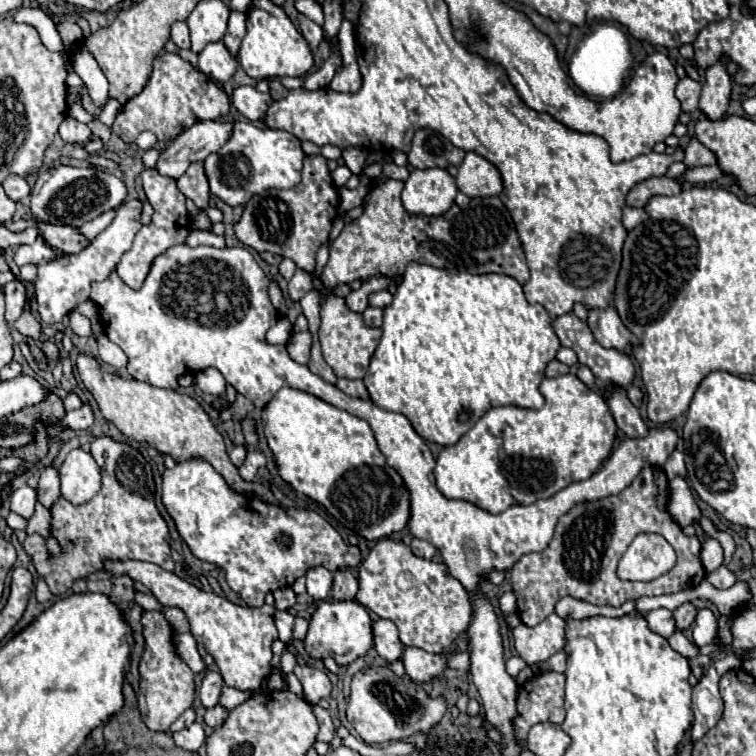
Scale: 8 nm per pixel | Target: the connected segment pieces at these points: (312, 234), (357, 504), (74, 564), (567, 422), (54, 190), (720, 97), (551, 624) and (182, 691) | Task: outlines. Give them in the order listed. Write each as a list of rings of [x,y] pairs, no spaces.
[[[322,155],[304,157],[300,185],[282,191],[268,189],[254,195],[246,203],[246,215],[242,215],[234,231],[244,245],[256,251],[270,251],[282,257],[290,257],[300,269],[312,273],[316,267],[316,251],[328,243],[338,205],[340,195],[326,167],[326,159]]]
[[[282,387],[264,407],[264,435],[276,457],[278,473],[296,491],[322,503],[344,527],[378,541],[400,533],[410,521],[410,493],[378,451],[370,425],[310,393]]]
[[[106,435],[92,439],[90,453],[92,453],[92,457],[96,459],[96,463],[100,465],[100,471],[102,471],[100,491],[88,503],[82,503],[82,505],[74,505],[74,503],[66,501],[64,497],[60,497],[50,507],[50,513],[54,513],[50,535],[62,545],[62,553],[58,557],[54,557],[46,549],[46,539],[38,534],[27,535],[26,541],[24,541],[24,551],[32,557],[36,573],[48,583],[48,587],[54,595],[66,593],[72,587],[72,581],[88,577],[90,573],[99,571],[99,565],[104,565],[106,561],[140,559],[140,561],[148,561],[148,563],[159,565],[166,571],[174,569],[174,561],[172,561],[170,555],[168,523],[164,521],[164,517],[160,515],[160,511],[156,509],[156,503],[154,503],[156,483],[154,483],[150,463],[142,457],[142,453],[136,447],[132,447],[128,443],[122,443],[122,441],[116,441],[112,437],[106,437]]]
[[[566,373],[560,377],[544,377],[540,381],[540,393],[546,403],[542,409],[522,407],[492,407],[456,445],[444,447],[436,459],[436,485],[446,499],[464,499],[484,511],[506,511],[512,505],[530,505],[538,499],[548,499],[574,481],[590,477],[608,459],[616,425],[610,415],[606,399],[588,389],[576,375]]]
[[[58,165],[42,173],[30,193],[32,215],[42,223],[82,227],[86,221],[102,215],[104,211],[116,209],[126,199],[126,187],[120,177],[100,171],[96,167],[64,167]]]
[[[722,55],[714,65],[706,69],[706,85],[702,87],[702,95],[700,95],[700,109],[710,119],[720,119],[728,109],[730,89],[732,89],[732,81],[726,71],[728,63],[730,57]]]
[[[558,615],[546,617],[536,627],[518,625],[514,631],[514,647],[518,655],[534,665],[538,661],[546,661],[550,655],[562,651],[564,641],[564,619]]]
[[[146,611],[142,615],[146,649],[140,661],[140,691],[138,707],[144,723],[152,731],[170,731],[170,725],[194,703],[194,673],[176,655],[172,645],[172,629],[160,611]]]

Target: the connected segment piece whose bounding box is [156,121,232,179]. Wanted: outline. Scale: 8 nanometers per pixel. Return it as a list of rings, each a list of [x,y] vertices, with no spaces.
[[[198,121],[184,133],[180,133],[168,147],[162,149],[156,163],[160,175],[178,179],[186,173],[188,165],[194,161],[204,161],[210,153],[216,153],[230,137],[232,123],[218,121]]]

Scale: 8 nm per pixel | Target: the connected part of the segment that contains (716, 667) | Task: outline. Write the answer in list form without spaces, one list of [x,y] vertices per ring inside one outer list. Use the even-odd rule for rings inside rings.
[[[730,653],[724,659],[716,659],[704,677],[698,681],[698,685],[692,691],[692,713],[694,713],[694,725],[692,725],[692,741],[698,741],[708,729],[712,729],[718,719],[722,717],[722,697],[718,693],[718,681],[720,677],[740,667],[740,657]]]

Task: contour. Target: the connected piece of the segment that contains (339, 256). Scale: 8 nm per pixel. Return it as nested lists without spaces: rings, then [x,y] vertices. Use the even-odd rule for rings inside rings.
[[[388,179],[384,183],[376,183],[368,191],[364,213],[348,223],[330,245],[330,259],[320,275],[326,289],[336,289],[352,281],[366,281],[378,275],[400,283],[402,273],[410,261],[472,275],[504,273],[514,277],[520,285],[528,283],[530,269],[526,265],[520,237],[508,209],[498,197],[476,197],[466,209],[454,205],[444,215],[426,217],[412,215],[402,207],[402,189],[404,181]]]

